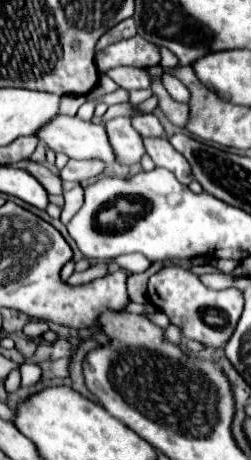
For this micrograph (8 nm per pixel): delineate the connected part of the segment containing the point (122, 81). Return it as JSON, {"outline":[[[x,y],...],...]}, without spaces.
{"outline":[[[115,68],[111,72],[101,72],[101,76],[111,78],[119,88],[125,90],[148,89],[150,77],[146,69],[142,68]]]}

